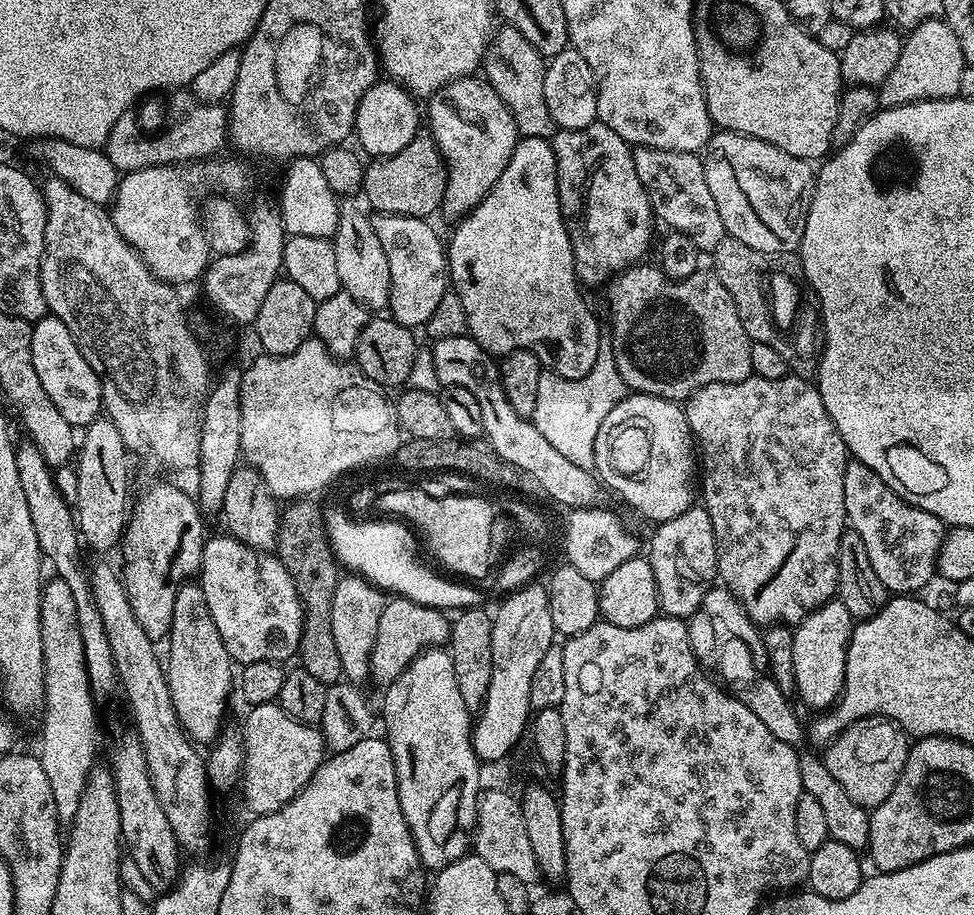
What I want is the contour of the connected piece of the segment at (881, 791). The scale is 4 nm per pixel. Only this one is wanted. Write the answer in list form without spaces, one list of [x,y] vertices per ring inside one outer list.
[[[867,716],[841,731],[825,749],[822,759],[850,798],[864,807],[873,808],[884,802],[897,785],[909,747],[907,733],[900,731],[892,720],[882,716]]]

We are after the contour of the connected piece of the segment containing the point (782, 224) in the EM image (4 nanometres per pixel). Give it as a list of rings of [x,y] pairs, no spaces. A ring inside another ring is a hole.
[[[717,131],[708,141],[706,148],[707,151],[702,156],[706,170],[706,186],[710,186],[714,206],[718,206],[718,214],[722,214],[725,233],[733,240],[746,242],[746,246],[759,252],[795,253],[806,230],[806,214],[810,210],[812,192],[816,188],[813,165],[794,154],[786,154],[786,150],[778,150],[778,146],[770,142],[762,142],[753,136],[743,136],[740,132]]]

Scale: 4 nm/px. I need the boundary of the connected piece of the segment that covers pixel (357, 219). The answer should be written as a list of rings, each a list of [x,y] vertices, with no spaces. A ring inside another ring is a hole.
[[[341,203],[338,230],[331,237],[340,287],[370,310],[384,310],[390,298],[390,262],[386,262],[386,250],[382,250],[382,242],[378,242],[378,234],[374,234],[372,216],[363,207],[355,208],[352,204]]]

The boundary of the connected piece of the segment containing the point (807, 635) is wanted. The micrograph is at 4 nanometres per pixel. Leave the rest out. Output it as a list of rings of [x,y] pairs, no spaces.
[[[839,598],[826,601],[822,606],[818,606],[799,624],[795,625],[792,633],[792,657],[794,658],[794,678],[796,686],[795,695],[800,695],[800,700],[808,708],[820,708],[816,710],[827,710],[839,700],[844,689],[844,679],[846,678],[846,658],[848,657],[848,643],[852,637],[854,621],[850,610]]]

